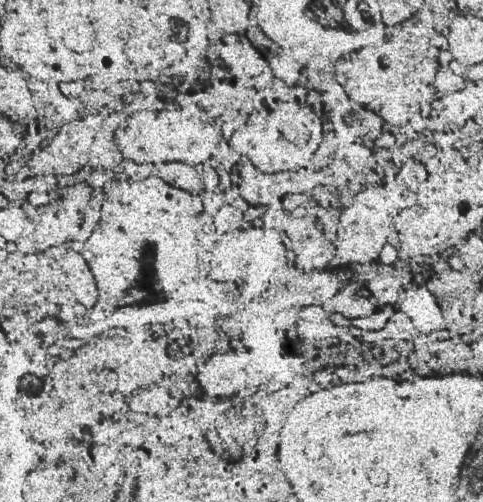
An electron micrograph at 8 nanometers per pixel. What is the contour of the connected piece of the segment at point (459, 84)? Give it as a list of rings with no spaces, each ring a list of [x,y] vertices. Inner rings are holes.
[[[440,70],[438,76],[436,76],[436,90],[446,94],[446,92],[456,92],[460,88],[464,88],[464,80],[456,74],[452,74],[450,70]]]

